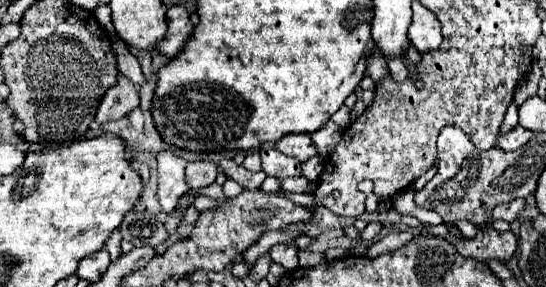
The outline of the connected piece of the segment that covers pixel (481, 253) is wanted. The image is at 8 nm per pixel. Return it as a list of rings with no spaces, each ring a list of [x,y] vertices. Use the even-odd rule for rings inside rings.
[[[485,226],[477,230],[477,236],[471,240],[465,240],[465,244],[459,244],[459,252],[463,256],[477,258],[481,262],[495,258],[501,262],[507,262],[517,248],[517,238],[511,230],[497,232],[493,226]]]

